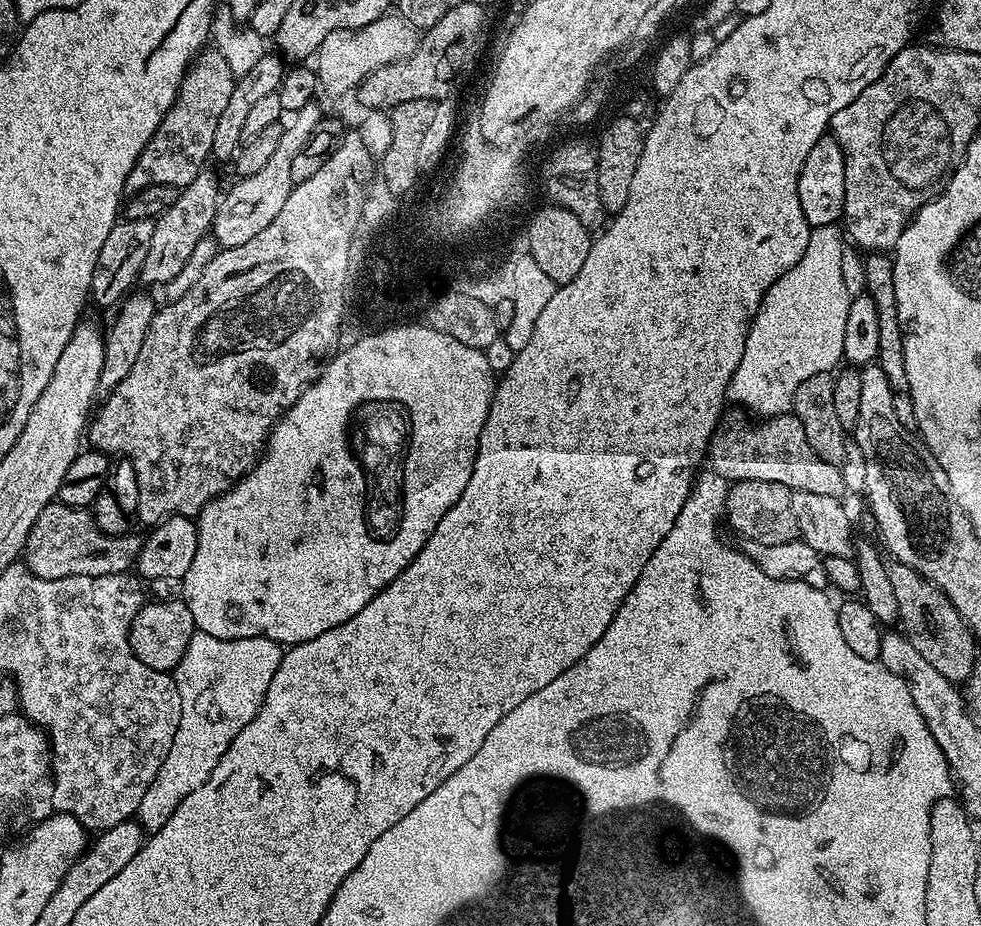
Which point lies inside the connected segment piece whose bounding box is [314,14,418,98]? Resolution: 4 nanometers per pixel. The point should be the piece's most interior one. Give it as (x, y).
(345, 58)

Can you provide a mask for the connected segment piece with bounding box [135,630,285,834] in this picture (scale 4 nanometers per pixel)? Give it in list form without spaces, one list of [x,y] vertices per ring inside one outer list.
[[[199,630],[192,635],[182,662],[174,670],[178,694],[182,697],[178,734],[174,734],[170,754],[166,754],[166,762],[154,774],[154,782],[150,782],[150,790],[146,790],[135,815],[145,833],[162,830],[170,822],[170,814],[182,806],[186,794],[194,794],[214,774],[214,766],[218,766],[230,742],[258,714],[284,653],[281,645],[265,636],[219,640]]]

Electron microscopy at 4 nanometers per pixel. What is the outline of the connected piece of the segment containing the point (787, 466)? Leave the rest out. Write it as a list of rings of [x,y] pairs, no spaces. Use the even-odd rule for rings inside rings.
[[[794,414],[770,416],[756,423],[760,424],[725,423],[717,431],[708,443],[706,453],[711,471],[729,482],[778,482],[806,494],[827,494],[830,498],[841,498],[845,495],[844,479],[839,467],[814,454],[810,442],[806,442],[806,430],[802,430],[802,422],[798,422]]]

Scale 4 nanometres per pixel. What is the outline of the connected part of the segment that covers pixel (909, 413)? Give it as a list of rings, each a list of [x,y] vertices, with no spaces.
[[[872,252],[864,256],[865,293],[874,302],[878,310],[878,361],[881,370],[890,380],[890,390],[894,394],[894,410],[898,410],[898,422],[909,430],[916,428],[914,402],[910,398],[910,382],[906,378],[906,354],[904,353],[904,335],[900,329],[898,306],[894,298],[894,270],[892,256],[883,252]]]

